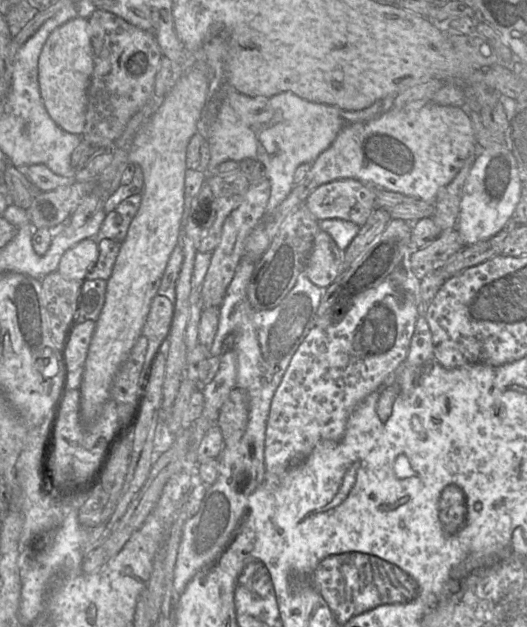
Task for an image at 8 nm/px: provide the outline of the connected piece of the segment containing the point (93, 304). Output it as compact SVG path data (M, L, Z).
M88 279L84 281L73 318L75 324L86 320L94 322L98 320L105 303L106 288L107 281L103 279Z

